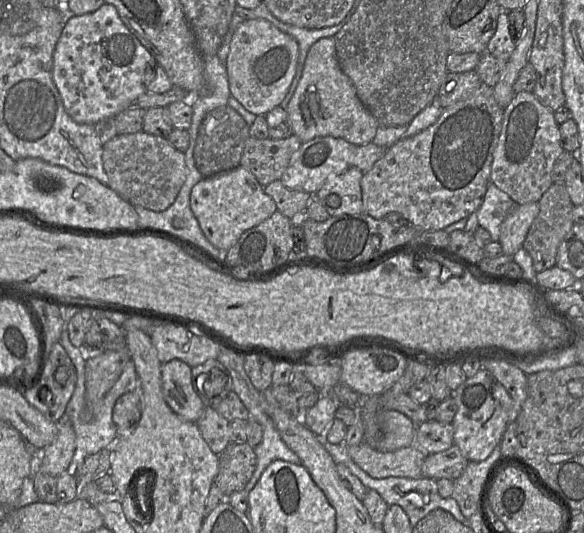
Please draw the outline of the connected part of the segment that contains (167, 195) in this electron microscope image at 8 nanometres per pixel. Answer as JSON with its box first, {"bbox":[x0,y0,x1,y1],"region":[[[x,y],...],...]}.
{"bbox":[103,131,186,211],"region":[[[140,131],[133,134],[117,134],[103,144],[103,168],[108,177],[108,187],[133,206],[152,211],[164,211],[175,201],[186,179],[185,154],[173,147],[167,138]]]}

